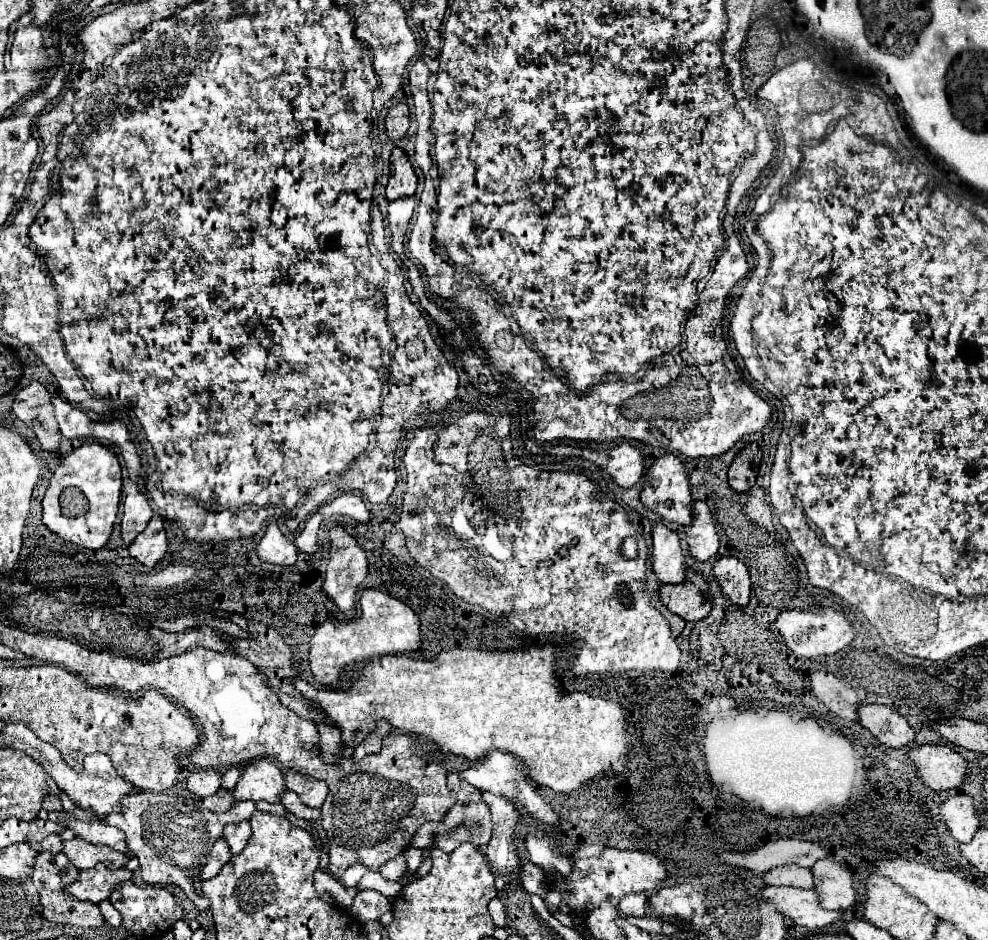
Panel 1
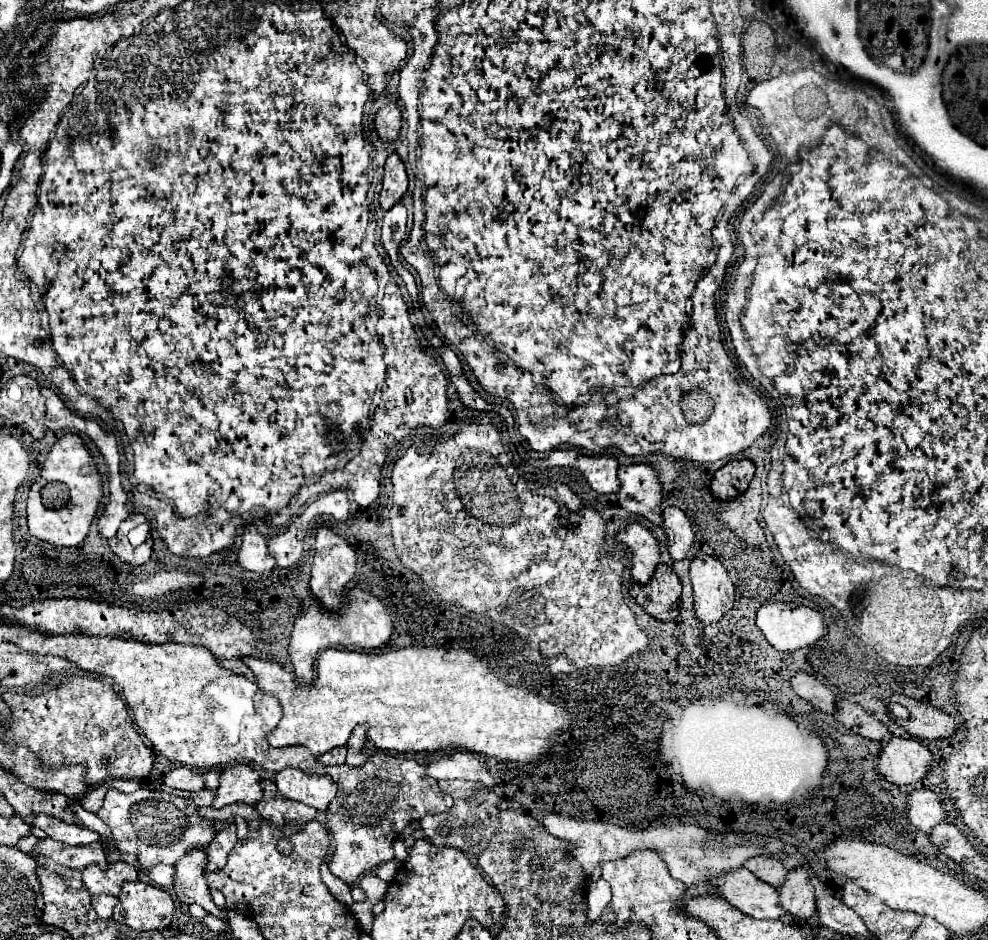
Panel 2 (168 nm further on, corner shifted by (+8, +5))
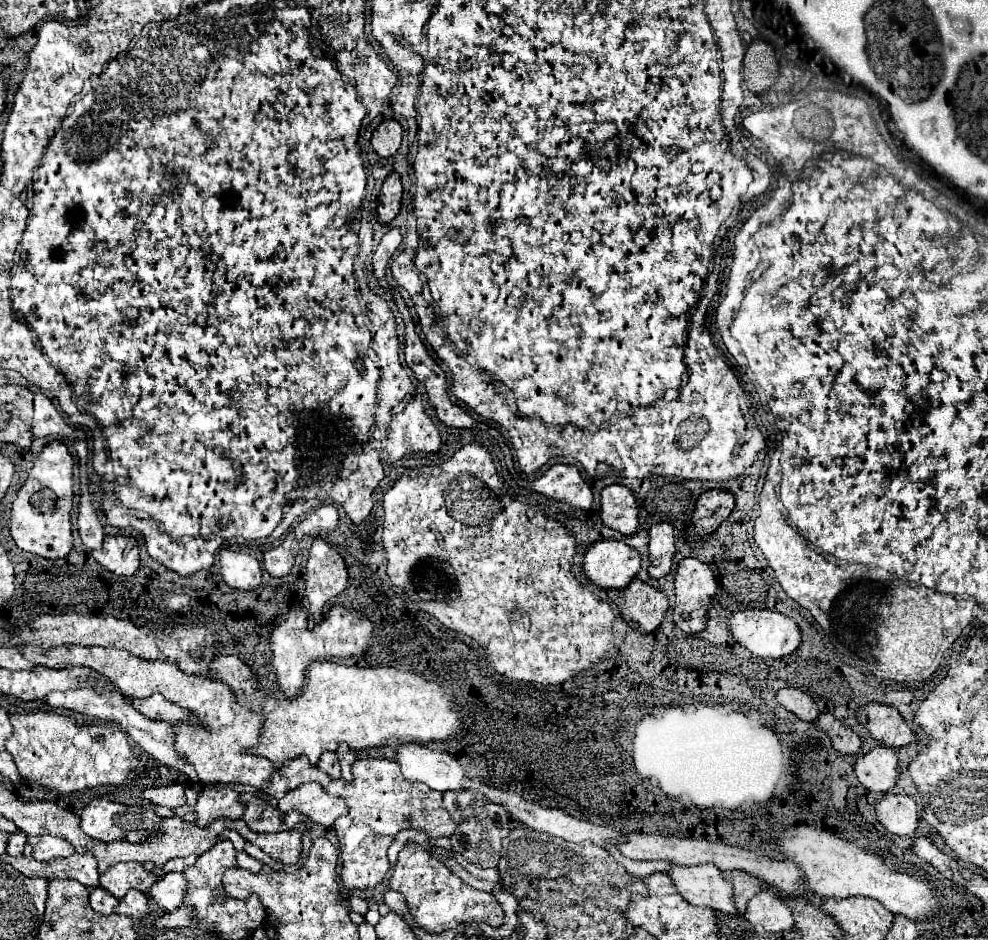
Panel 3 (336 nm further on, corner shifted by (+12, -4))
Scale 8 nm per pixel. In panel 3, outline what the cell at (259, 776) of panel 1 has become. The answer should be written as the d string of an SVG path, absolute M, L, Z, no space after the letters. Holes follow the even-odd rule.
M216 784L216 786L206 786L200 796L198 802L194 806L194 814L196 826L208 826L210 822L214 822L216 818L228 818L228 820L238 820L244 814L244 804L240 802L240 794L236 790L232 790L226 784Z

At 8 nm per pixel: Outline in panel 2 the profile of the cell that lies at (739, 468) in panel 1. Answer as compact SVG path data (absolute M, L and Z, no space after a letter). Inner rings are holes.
M740 459L740 461L728 461L722 469L716 471L710 489L716 499L734 499L742 495L754 475L754 463L750 459Z

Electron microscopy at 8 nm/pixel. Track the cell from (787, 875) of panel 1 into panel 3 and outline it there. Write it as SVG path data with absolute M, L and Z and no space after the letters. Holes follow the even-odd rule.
M734 870L734 872L722 872L722 878L728 880L732 884L734 890L734 906L736 912L742 916L746 912L746 904L748 900L758 894L758 878L742 872L742 870Z

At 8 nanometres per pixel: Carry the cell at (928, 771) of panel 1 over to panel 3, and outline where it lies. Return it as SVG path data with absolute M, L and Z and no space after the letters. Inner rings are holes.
M876 746L854 762L858 782L872 792L888 792L896 784L898 754L890 746Z

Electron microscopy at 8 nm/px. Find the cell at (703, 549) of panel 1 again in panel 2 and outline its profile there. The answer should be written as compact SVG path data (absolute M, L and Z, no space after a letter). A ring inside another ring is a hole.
M666 507L664 509L664 531L666 531L666 543L672 559L684 559L692 553L696 535L692 529L690 519L686 513L682 513L680 507Z

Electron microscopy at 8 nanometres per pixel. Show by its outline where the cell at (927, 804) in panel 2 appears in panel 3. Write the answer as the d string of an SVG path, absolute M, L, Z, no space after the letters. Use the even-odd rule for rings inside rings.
M886 794L874 802L878 822L898 836L913 835L918 828L916 800L906 794Z

